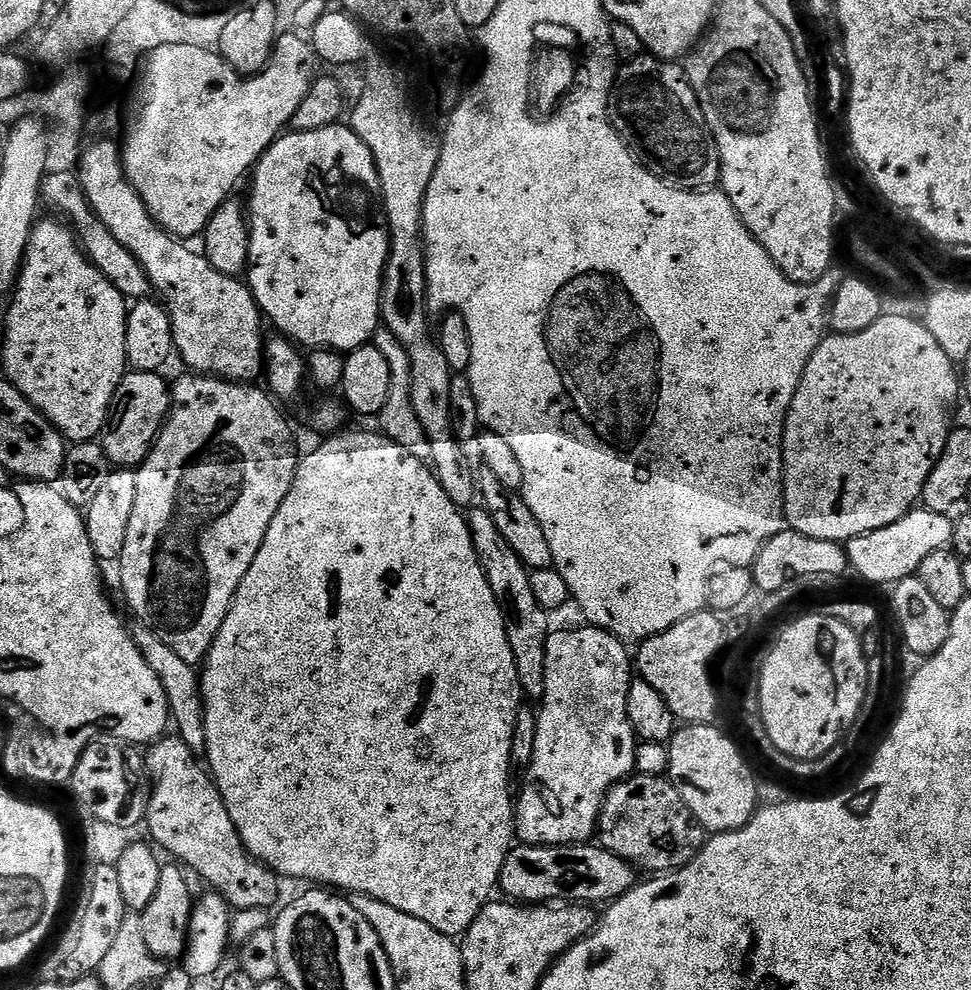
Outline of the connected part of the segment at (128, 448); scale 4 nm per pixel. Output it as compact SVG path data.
M125 371L112 399L112 411L98 443L106 458L116 468L137 469L143 464L156 442L168 413L172 410L172 389L160 372Z

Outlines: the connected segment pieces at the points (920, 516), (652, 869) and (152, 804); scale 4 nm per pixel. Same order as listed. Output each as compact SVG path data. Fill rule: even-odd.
M913 510L907 512L902 520L890 522L888 528L870 530L870 534L847 541L848 566L868 584L888 584L895 586L905 576L915 576L920 571L920 560L942 550L952 542L951 515L943 512Z
M633 774L628 779L615 784L606 794L604 805L600 807L599 847L622 858L637 870L645 868L648 874L663 874L674 872L677 868L685 868L700 853L705 839L705 828L694 818L690 806L686 806L686 802L682 802L682 794L678 794L678 790L674 790L671 780L662 776Z
M168 739L157 740L146 752L146 776L149 781L152 779L152 797L146 800L146 829L153 836L151 839L161 849L164 847L172 855L169 857L183 865L189 873L197 872L212 887L209 889L228 903L229 909L241 912L255 908L271 909L271 904L280 896L281 881L272 869L254 859L246 850L234 822L230 822L230 810L226 810L222 794L205 765L196 761L199 760L197 753L192 752L184 740Z

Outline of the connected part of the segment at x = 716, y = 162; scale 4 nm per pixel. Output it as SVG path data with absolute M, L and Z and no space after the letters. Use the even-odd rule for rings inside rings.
M651 54L627 61L617 71L616 82L612 85L610 115L612 125L635 152L636 159L658 179L689 190L712 190L720 184L720 151L706 122L706 114L702 114L702 106L690 86L687 71L679 63L659 60Z

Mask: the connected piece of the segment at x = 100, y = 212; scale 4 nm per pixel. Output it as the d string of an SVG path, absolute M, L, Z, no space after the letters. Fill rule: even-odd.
M96 138L92 145L90 143L80 154L78 165L80 177L80 189L86 194L90 202L92 212L134 254L134 258L146 270L149 285L154 289L155 295L159 297L165 308L168 309L168 317L172 320L172 342L178 356L181 356L189 364L191 371L196 374L207 374L218 376L222 380L235 380L237 382L255 381L255 376L265 371L266 361L264 358L264 346L266 335L260 329L262 324L262 313L252 297L247 283L235 276L227 276L214 266L210 266L207 256L199 251L191 252L183 239L171 236L169 232L159 228L154 218L146 210L142 198L134 190L134 186L128 181L124 173L124 161L122 159L122 148L112 138Z

